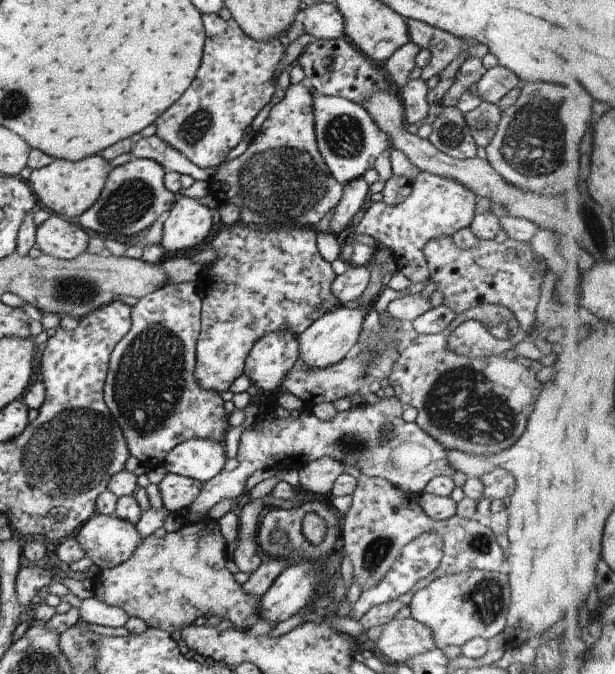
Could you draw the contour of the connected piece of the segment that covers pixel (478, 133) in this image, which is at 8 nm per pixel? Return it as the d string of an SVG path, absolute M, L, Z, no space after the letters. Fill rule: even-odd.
M482 101L480 105L469 112L462 114L464 122L474 138L477 146L486 148L494 138L497 126L500 122L501 109L494 104Z

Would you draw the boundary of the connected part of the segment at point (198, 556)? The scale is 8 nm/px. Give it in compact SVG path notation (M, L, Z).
M207 517L196 522L186 521L177 531L168 532L164 537L147 536L126 562L102 569L93 580L94 597L108 606L121 608L129 617L141 618L148 627L162 629L170 636L176 637L197 618L208 619L210 616L229 620L234 628L247 630L260 619L259 597L242 590L242 585L226 567L227 559L227 543L220 533L218 521Z

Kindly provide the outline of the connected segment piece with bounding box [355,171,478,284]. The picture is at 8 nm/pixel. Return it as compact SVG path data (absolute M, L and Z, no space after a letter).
M422 171L412 181L411 193L406 200L392 205L384 201L374 202L356 226L355 234L369 234L379 245L392 250L397 270L414 284L428 282L431 278L424 256L424 247L432 239L440 236L450 238L458 230L470 227L476 214L475 200L478 200L476 194L456 180Z

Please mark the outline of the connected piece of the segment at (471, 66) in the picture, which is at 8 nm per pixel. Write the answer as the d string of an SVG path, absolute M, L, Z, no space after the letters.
M472 56L466 59L457 70L452 86L444 94L440 104L444 107L456 107L460 96L466 91L473 90L486 70L480 58Z

